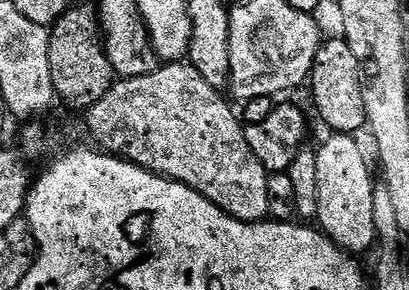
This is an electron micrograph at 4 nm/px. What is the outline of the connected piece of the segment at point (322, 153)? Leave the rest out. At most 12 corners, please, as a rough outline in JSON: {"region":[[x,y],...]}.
{"region":[[355,136],[315,150],[319,228],[361,255],[377,244],[374,173]]}

